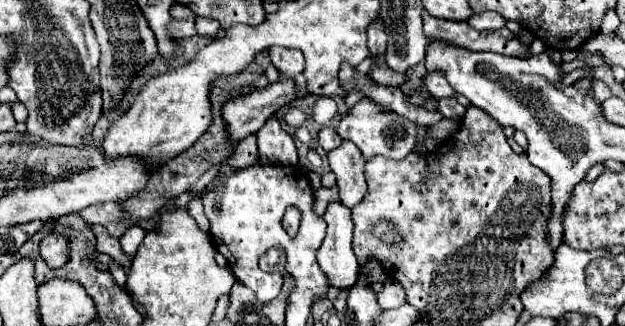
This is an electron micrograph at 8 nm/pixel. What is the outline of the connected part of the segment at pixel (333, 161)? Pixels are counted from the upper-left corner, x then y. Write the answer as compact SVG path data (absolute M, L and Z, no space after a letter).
M343 139L343 143L329 151L329 167L337 177L339 197L345 207L355 207L363 195L367 193L367 183L363 177L363 165L365 159L361 151L355 147L355 143Z

